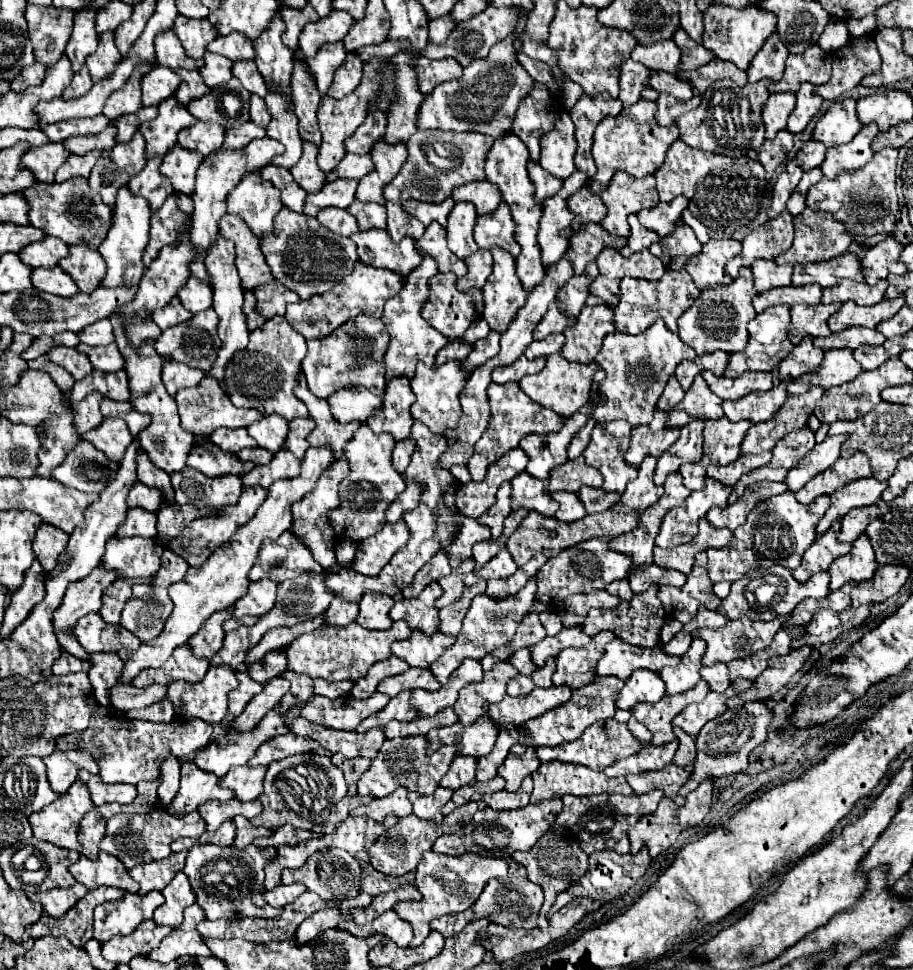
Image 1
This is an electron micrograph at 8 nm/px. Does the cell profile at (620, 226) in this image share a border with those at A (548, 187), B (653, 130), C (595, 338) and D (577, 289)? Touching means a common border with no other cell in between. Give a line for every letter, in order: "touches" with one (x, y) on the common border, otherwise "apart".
A: apart
B: touches (626, 174)
C: apart
D: apart

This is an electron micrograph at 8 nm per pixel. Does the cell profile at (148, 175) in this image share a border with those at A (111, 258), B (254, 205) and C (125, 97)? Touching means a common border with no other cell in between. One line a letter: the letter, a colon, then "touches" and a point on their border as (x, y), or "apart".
A: touches (140, 195)
B: apart
C: apart

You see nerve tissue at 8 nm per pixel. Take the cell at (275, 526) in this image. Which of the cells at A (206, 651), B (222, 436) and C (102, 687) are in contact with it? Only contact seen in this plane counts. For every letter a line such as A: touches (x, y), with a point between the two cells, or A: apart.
A: touches (205, 622)
B: apart
C: touches (122, 667)

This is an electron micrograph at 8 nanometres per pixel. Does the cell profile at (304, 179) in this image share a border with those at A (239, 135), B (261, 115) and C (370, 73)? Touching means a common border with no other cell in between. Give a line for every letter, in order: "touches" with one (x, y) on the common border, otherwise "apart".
A: apart
B: apart
C: touches (317, 162)

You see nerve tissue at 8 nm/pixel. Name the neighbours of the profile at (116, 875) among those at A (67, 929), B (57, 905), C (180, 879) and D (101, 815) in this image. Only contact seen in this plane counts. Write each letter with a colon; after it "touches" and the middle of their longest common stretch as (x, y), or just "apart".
A: touches (108, 886)
B: touches (82, 885)
C: apart
D: touches (89, 858)

